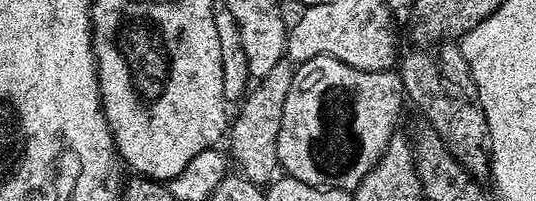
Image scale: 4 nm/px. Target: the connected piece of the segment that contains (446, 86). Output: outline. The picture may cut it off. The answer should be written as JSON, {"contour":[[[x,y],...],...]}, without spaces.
{"contour":[[[441,43],[435,47],[412,47],[398,61],[400,82],[409,102],[420,108],[427,124],[446,143],[446,147],[462,163],[467,173],[484,179],[490,173],[490,158],[486,148],[488,128],[478,99],[476,84],[459,44]]]}

